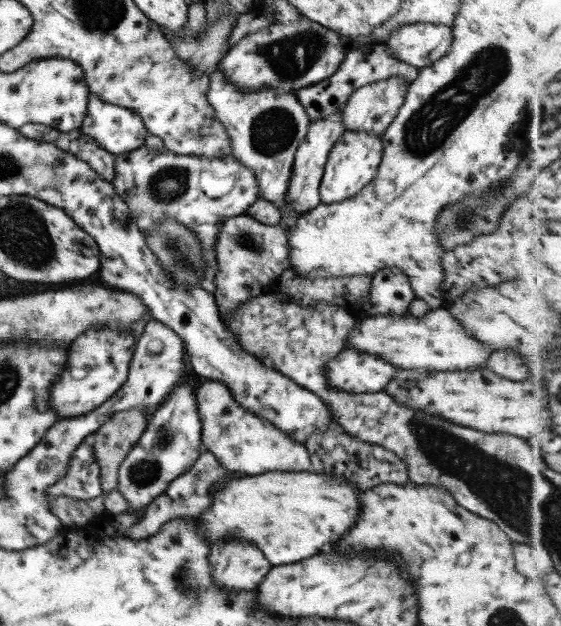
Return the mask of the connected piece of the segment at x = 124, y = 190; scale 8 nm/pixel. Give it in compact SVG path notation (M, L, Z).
M142 145L138 149L115 156L114 178L111 185L129 208L132 224L136 225L142 233L153 230L157 222L161 222L163 218L171 218L185 226L199 240L205 265L197 286L212 295L215 289L213 278L217 273L213 249L216 234L227 218L244 214L248 206L258 200L259 186L255 174L248 167L240 164L232 155L204 160L192 155L174 154L166 149L153 151Z

